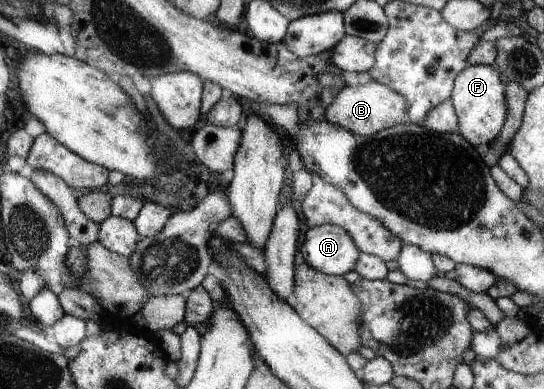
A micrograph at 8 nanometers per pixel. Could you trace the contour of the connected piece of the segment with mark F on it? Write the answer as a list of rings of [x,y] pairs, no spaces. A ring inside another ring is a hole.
[[[468,65],[458,74],[454,91],[449,102],[455,106],[459,123],[458,133],[472,146],[495,143],[506,126],[506,104],[504,102],[504,84],[498,70],[485,65]]]

